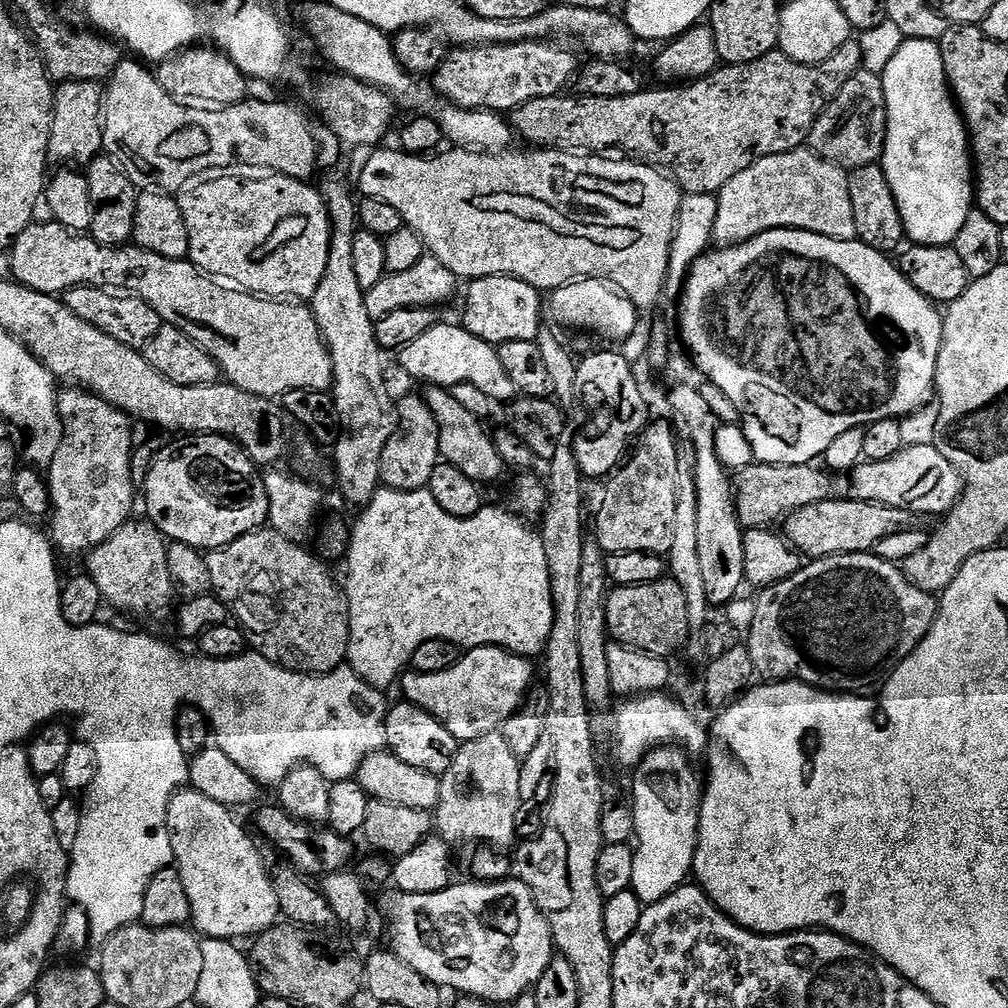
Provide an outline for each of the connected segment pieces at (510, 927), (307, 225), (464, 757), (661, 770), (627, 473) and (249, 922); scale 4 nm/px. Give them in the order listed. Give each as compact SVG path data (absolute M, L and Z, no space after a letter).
M518 878L491 882L453 882L434 894L406 894L399 890L384 900L384 920L388 923L388 940L406 966L414 966L422 978L434 982L441 990L453 988L464 996L476 996L493 1005L511 1005L519 996L535 988L554 957L552 931L530 894L530 886Z
M232 174L221 175L224 176L221 180L205 179L200 182L205 184L197 183L191 190L179 193L182 218L190 238L188 254L192 263L213 278L233 280L237 289L246 292L265 298L311 301L314 290L318 290L318 282L322 282L322 274L326 274L326 258L330 254L332 223L328 220L323 195L317 189L315 192L311 183L289 176L268 174L265 180L235 180L228 175Z
M503 731L463 741L457 747L450 766L440 776L440 801L434 810L434 828L440 837L452 846L476 844L496 850L511 849L517 843L521 763L510 746L506 746Z
M675 747L653 748L641 764L636 765L632 780L632 800L630 807L634 814L633 880L631 891L636 893L641 904L657 904L671 892L677 891L684 879L689 879L696 862L696 843L700 833L700 802L702 784L696 781L696 774L688 765L689 757L681 754Z
M667 419L655 420L645 427L635 441L636 453L633 456L631 453L617 467L604 488L604 501L596 512L594 539L605 554L649 552L664 556L670 550L673 541L678 433Z
M191 786L173 791L168 803L168 833L172 855L178 865L182 886L186 886L186 898L190 898L190 924L204 938L228 941L235 941L236 936L255 938L260 933L277 927L282 916L274 894L269 865L264 865L255 842L232 816L235 816L233 809L222 806L222 802L214 802L214 798L206 798L206 794L197 792Z

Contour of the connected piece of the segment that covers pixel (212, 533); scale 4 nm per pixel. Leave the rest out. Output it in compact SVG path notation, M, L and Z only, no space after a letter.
M184 438L177 440L180 441L178 441L177 444L170 445L169 448L168 445L161 447L160 453L156 456L154 466L150 466L150 474L146 478L146 482L142 485L142 504L144 500L144 508L146 511L148 511L147 519L162 533L162 535L164 535L165 538L167 538L169 541L178 544L185 544L186 546L190 546L191 548L195 548L197 550L211 550L213 548L225 548L226 546L230 546L238 538L242 538L251 532L258 532L261 528L268 524L268 511L270 510L270 502L268 501L266 486L264 484L251 491L251 495L248 497L242 498L242 502L226 502L225 499L219 499L218 494L206 494L206 490L202 490L201 487L199 487L197 483L194 482L194 472L197 471L198 468L198 460L196 464L196 448L193 445L195 443Z

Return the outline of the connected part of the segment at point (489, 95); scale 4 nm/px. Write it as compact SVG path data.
M551 39L546 40L523 40L517 44L474 44L471 46L460 46L455 49L456 52L449 55L440 63L434 73L434 81L436 80L436 92L441 96L441 101L453 104L455 108L465 108L468 112L494 112L497 114L510 114L518 106L522 106L526 102L534 102L534 98L550 98L551 96L559 96L565 91L564 88L573 83L578 75L578 64L576 66L576 56L568 48L563 48L563 43L553 42Z

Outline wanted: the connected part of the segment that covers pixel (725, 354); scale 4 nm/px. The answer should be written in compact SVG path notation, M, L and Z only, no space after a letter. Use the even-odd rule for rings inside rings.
M779 228L778 230L770 230L758 234L754 238L750 238L741 244L733 244L731 246L721 247L720 252L708 250L702 256L692 263L692 268L688 272L687 280L683 286L682 301L684 305L680 308L680 332L684 335L684 340L688 343L690 351L696 355L696 368L704 375L703 379L709 384L718 386L726 397L737 407L739 423L742 425L746 438L749 439L750 446L753 447L755 459L761 464L811 464L819 461L824 455L824 451L830 446L830 442L834 442L834 438L838 438L838 434L846 434L846 430L854 430L855 428L864 428L874 422L882 422L883 419L905 418L914 415L920 408L933 403L936 396L936 367L938 366L938 354L942 346L942 330L944 329L944 318L941 309L935 303L922 295L903 275L899 267L895 263L892 264L887 255L872 249L859 239L855 240L835 240L834 238L826 238L822 234L814 234L806 230L794 230L793 228Z

